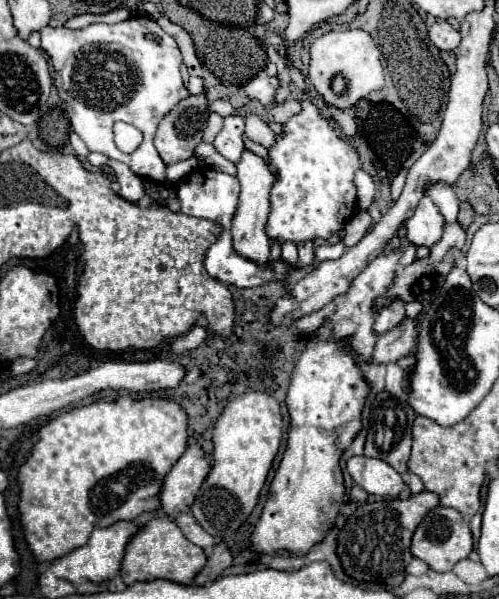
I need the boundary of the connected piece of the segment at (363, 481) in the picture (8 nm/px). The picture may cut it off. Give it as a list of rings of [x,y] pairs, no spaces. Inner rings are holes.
[[[352,457],[348,461],[348,473],[354,483],[358,483],[364,491],[382,497],[398,497],[404,489],[404,481],[396,469],[380,459],[370,457]]]

